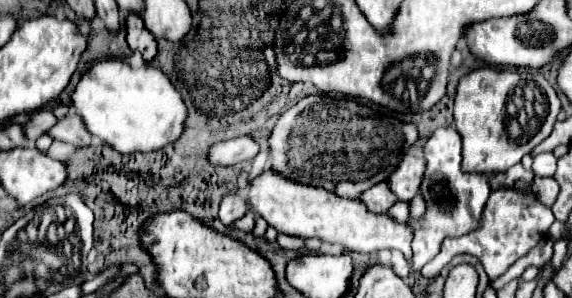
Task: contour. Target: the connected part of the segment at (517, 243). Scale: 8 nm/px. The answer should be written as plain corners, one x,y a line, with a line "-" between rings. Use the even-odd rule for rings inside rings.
497,189
491,193
485,213
483,213
483,225
459,239
445,239
441,245
441,251
421,269
421,275
427,279
435,279
441,269
461,253
469,253
481,261
485,267
489,279
495,279
503,275
519,257
527,255
531,247
535,247
539,241
547,237
549,227
553,225
555,215
553,211
543,205
533,193
519,191
519,189

